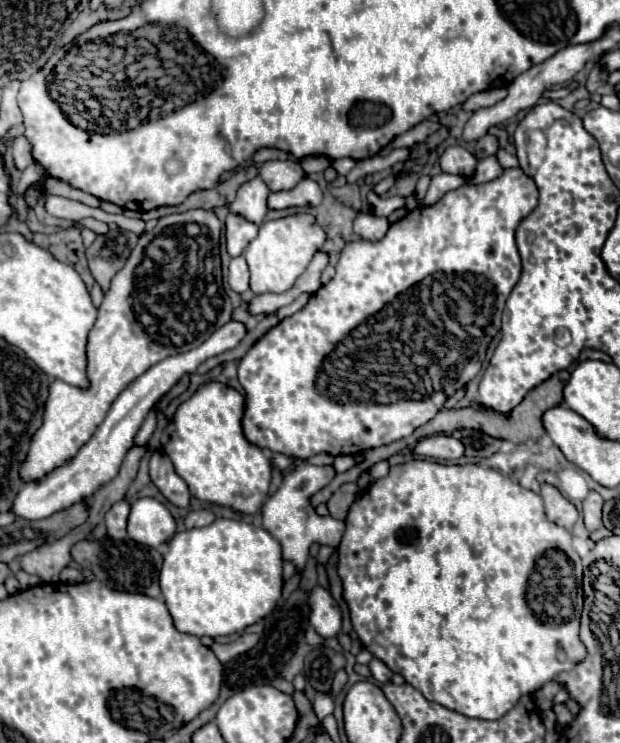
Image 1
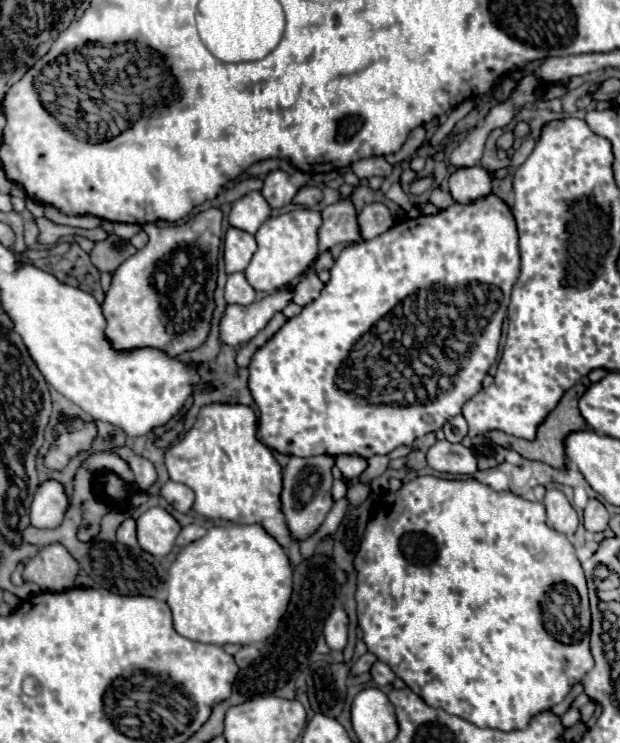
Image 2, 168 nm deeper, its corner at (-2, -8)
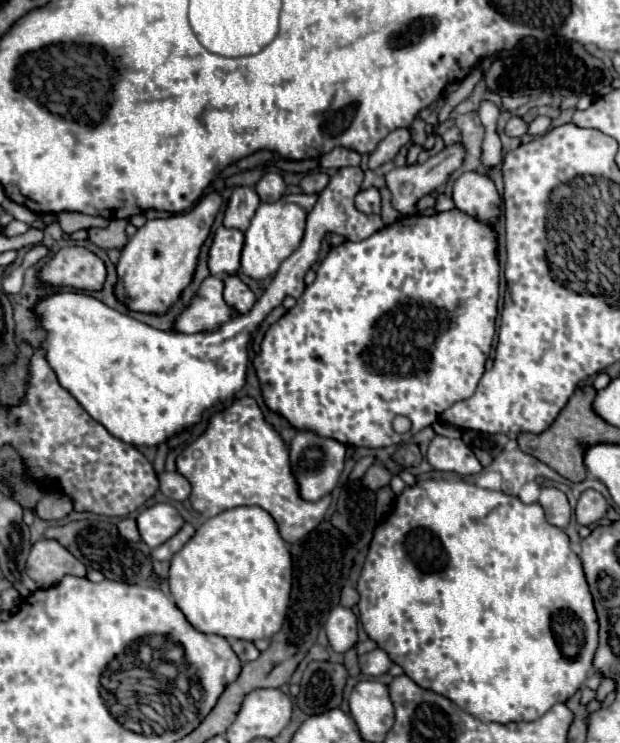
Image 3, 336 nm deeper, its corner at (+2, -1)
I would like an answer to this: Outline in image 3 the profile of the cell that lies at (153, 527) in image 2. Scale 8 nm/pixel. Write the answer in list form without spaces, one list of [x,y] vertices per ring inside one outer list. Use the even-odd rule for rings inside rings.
[[[156,503],[140,511],[136,523],[142,541],[154,549],[168,541],[184,525],[184,519],[180,517],[180,513],[176,519],[176,509],[170,503]]]

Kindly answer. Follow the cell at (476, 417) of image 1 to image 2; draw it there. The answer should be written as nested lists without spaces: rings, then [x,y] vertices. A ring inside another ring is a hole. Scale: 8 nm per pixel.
[[[578,382],[574,388],[570,388],[570,390],[564,394],[564,398],[560,400],[560,404],[550,412],[548,420],[546,420],[544,424],[540,424],[536,440],[528,442],[528,440],[512,438],[512,436],[508,436],[508,434],[504,434],[504,432],[490,432],[490,438],[492,438],[496,444],[504,446],[504,448],[516,450],[520,456],[524,456],[524,458],[528,458],[528,460],[540,460],[540,462],[544,462],[544,464],[550,464],[552,468],[566,468],[564,438],[566,438],[568,434],[572,434],[572,432],[578,432],[578,430],[590,430],[588,424],[586,424],[586,420],[582,418],[580,410],[578,410],[578,420],[576,420],[576,392],[578,392],[578,400],[580,400],[582,394],[586,392],[586,384]]]

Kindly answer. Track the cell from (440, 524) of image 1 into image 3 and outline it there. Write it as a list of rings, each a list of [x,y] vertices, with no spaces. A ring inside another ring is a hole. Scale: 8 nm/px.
[[[426,479],[416,485],[406,487],[394,503],[392,513],[374,529],[374,537],[368,549],[368,557],[364,561],[360,579],[358,579],[358,611],[364,631],[388,657],[404,669],[416,685],[422,689],[432,689],[442,697],[454,701],[466,713],[480,717],[488,723],[510,723],[510,721],[534,721],[542,717],[554,703],[564,703],[574,691],[586,681],[586,675],[592,671],[592,657],[598,645],[598,619],[592,603],[592,595],[588,591],[582,563],[576,553],[570,549],[568,535],[562,529],[548,525],[544,517],[544,509],[538,503],[526,505],[518,497],[506,495],[502,491],[482,489],[478,485],[466,481],[436,481]]]

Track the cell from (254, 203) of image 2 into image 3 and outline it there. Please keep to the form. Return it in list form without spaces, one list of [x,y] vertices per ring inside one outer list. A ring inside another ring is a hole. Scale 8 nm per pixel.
[[[236,187],[224,211],[224,227],[246,231],[258,205],[260,205],[260,197],[256,197],[256,191],[252,187]]]

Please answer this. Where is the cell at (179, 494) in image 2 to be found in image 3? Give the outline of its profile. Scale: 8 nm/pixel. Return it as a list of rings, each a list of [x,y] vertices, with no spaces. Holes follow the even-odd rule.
[[[160,473],[158,475],[160,479],[160,491],[168,497],[168,499],[174,499],[174,501],[184,501],[188,495],[190,495],[190,483],[186,477],[182,477],[180,473]]]

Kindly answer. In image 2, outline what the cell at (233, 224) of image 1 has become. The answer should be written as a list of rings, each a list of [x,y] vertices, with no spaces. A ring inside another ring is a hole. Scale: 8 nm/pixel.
[[[228,228],[226,236],[224,236],[226,274],[244,272],[248,262],[254,256],[254,252],[256,252],[256,240],[252,234],[238,230],[238,228]]]

